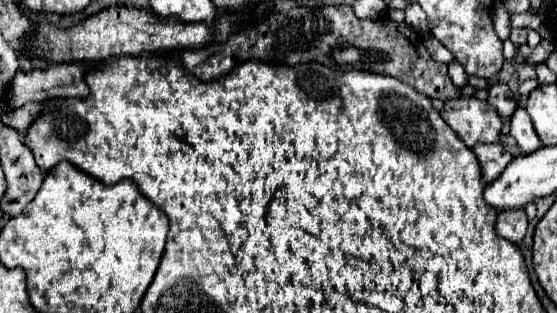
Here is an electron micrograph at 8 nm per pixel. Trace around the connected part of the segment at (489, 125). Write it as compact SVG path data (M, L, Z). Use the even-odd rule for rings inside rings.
M460 97L458 101L446 101L442 117L470 149L476 143L500 143L500 115L492 105L476 97Z

